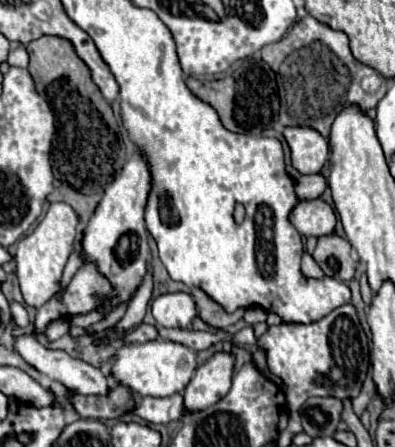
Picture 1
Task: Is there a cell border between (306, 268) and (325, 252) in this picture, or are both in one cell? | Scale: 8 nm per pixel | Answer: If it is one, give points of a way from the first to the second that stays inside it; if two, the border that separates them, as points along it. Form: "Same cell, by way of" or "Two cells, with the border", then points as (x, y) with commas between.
Two cells, with the border (311, 255), (313, 257), (313, 260), (317, 262), (317, 264), (321, 267), (321, 270), (323, 270), (325, 276)

